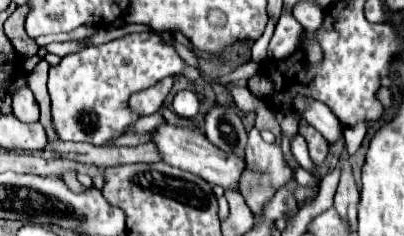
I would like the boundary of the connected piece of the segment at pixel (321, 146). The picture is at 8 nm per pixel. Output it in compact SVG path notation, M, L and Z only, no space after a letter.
M299 120L299 134L307 140L309 144L309 156L315 164L321 164L329 152L329 144L323 136L319 136L319 132L315 132L315 128L311 128L305 120Z

